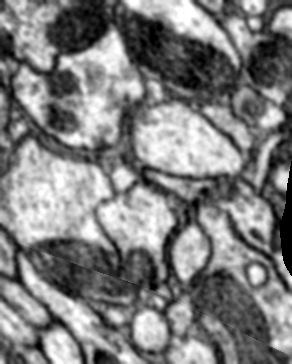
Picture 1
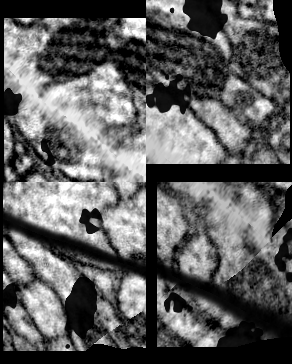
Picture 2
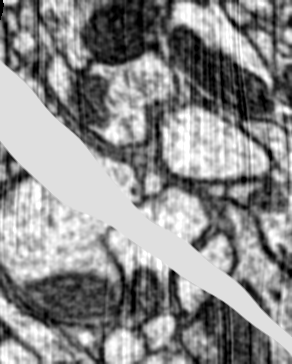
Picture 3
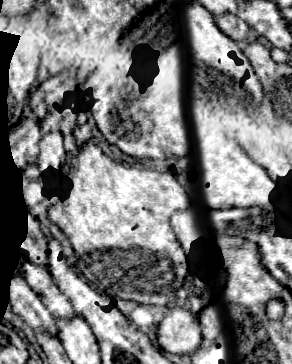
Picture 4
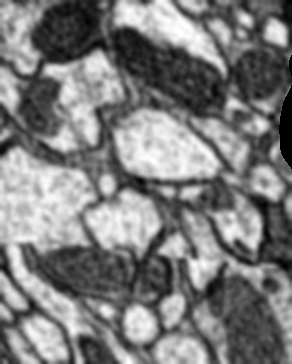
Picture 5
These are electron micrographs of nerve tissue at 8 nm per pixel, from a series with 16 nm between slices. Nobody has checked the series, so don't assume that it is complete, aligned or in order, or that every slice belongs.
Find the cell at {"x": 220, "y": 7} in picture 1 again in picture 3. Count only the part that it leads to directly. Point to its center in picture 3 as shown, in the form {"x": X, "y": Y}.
{"x": 238, "y": 14}

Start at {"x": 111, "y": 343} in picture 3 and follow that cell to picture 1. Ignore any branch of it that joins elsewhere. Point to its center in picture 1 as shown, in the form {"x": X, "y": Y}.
{"x": 152, "y": 333}

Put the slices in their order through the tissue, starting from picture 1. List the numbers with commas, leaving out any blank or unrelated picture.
1, 4, 2, 5, 3

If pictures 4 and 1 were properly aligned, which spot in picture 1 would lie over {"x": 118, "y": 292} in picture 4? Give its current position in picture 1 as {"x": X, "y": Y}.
{"x": 90, "y": 293}

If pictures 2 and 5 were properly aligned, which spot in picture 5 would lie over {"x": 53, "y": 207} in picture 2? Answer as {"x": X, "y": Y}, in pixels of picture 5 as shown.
{"x": 36, "y": 205}

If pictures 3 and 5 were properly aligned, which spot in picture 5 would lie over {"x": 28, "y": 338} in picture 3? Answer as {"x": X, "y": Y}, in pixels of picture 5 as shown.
{"x": 50, "y": 309}

